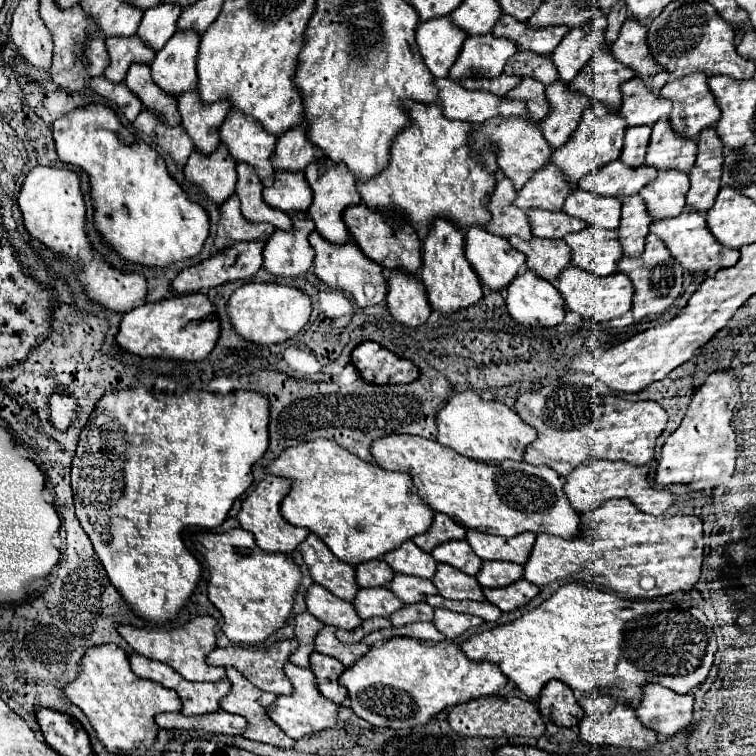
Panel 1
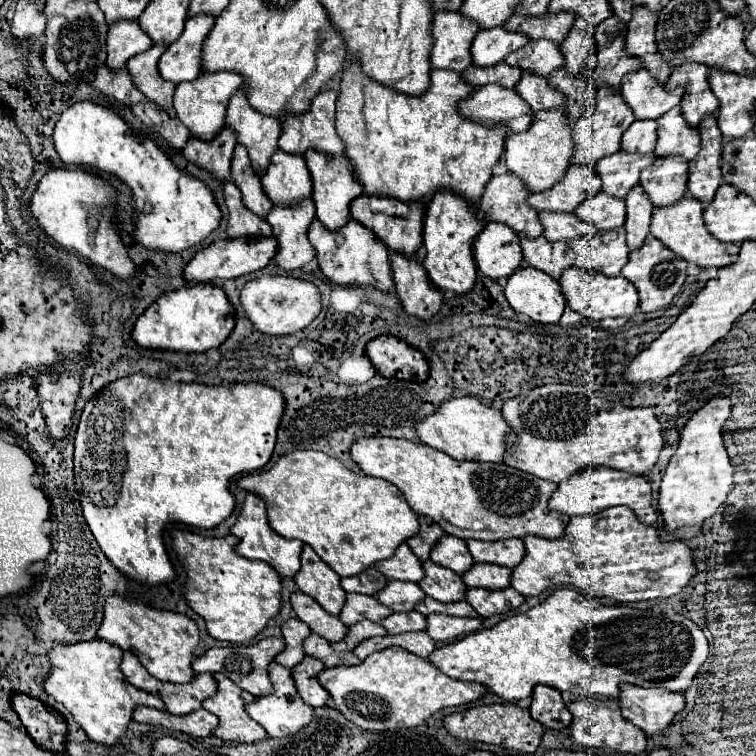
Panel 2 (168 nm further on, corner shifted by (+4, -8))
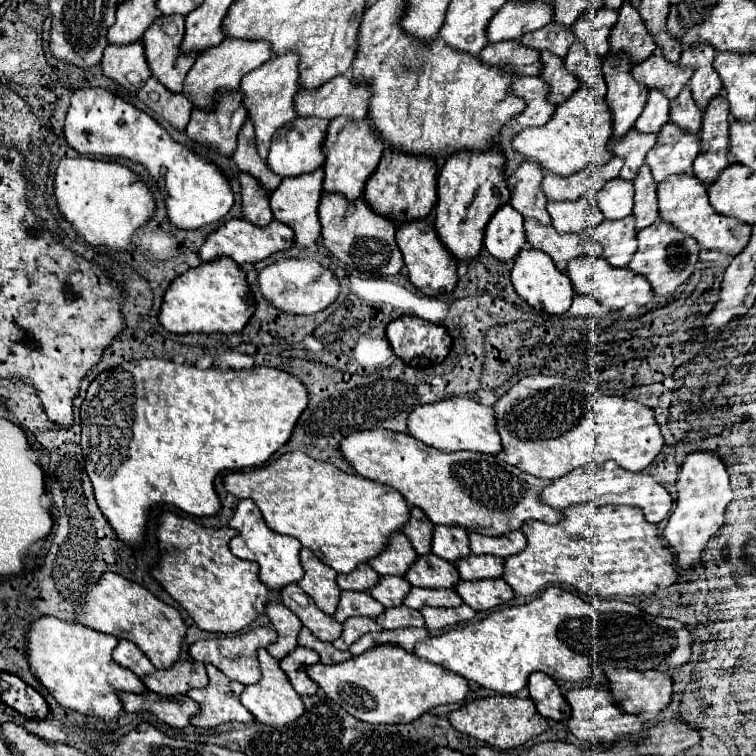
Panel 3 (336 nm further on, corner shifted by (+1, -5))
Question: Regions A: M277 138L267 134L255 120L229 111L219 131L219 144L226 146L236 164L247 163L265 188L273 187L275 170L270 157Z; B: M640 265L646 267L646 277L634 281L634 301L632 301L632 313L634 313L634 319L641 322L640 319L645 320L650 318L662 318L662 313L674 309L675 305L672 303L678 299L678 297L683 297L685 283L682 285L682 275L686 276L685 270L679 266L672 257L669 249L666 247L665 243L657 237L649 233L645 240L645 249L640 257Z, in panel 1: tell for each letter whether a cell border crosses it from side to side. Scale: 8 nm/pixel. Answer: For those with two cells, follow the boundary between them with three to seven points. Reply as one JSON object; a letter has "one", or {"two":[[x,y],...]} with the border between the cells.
{"A":"one","B":"one"}

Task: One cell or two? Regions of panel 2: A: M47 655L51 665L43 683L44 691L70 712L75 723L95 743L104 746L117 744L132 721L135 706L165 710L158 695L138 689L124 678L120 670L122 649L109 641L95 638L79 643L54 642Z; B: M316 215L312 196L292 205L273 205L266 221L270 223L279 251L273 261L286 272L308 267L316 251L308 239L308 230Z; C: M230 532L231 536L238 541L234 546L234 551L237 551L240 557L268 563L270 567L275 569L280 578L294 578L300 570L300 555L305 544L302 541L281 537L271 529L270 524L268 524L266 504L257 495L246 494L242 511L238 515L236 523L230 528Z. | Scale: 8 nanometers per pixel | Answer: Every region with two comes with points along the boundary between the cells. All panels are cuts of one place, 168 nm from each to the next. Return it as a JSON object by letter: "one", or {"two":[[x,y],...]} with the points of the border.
{"A":"one","B":"one","C":"one"}

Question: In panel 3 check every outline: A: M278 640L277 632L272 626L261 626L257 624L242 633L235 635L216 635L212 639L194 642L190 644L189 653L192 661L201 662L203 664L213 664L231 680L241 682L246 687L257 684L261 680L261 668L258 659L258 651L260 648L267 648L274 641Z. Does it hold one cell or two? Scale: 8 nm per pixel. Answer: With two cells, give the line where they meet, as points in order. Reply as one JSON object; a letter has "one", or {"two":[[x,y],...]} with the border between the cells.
{"A":"one"}

